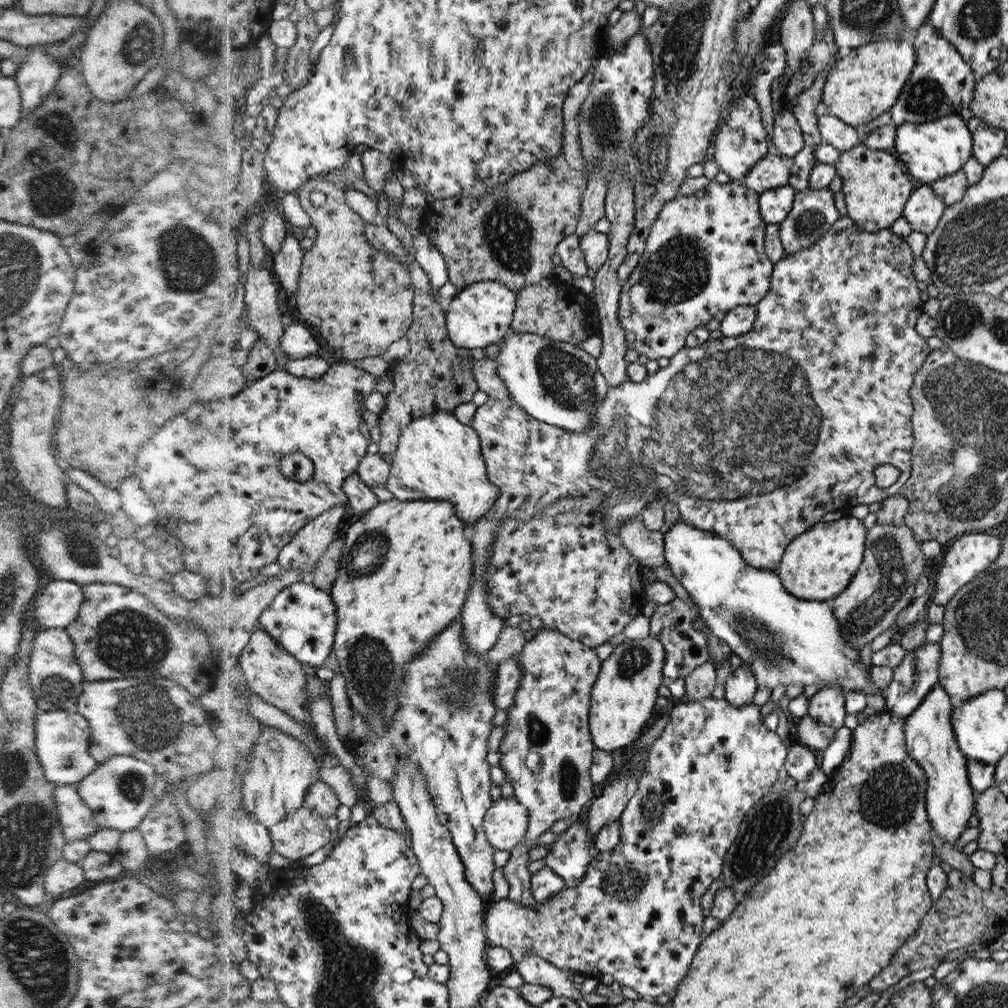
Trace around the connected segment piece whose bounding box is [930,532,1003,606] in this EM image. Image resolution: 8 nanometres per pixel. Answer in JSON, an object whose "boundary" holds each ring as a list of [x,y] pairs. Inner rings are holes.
{"boundary":[[[974,532],[974,533],[966,533],[961,537],[958,537],[956,541],[946,550],[944,556],[940,556],[944,558],[944,562],[939,566],[939,570],[937,572],[936,577],[936,588],[935,593],[933,593],[930,598],[931,602],[934,604],[939,604],[940,606],[945,606],[949,604],[949,601],[952,600],[953,596],[964,588],[965,585],[968,585],[969,582],[972,582],[976,577],[979,576],[980,573],[985,572],[994,561],[1001,554],[1001,540],[997,536],[988,535],[985,532]]]}

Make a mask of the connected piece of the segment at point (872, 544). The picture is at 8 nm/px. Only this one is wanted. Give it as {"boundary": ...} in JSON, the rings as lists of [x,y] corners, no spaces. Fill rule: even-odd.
{"boundary":[[[908,524],[880,525],[869,530],[865,558],[848,588],[834,599],[834,615],[839,620],[843,637],[851,647],[862,649],[878,634],[892,626],[896,614],[910,604],[916,580],[926,572],[926,558],[920,552],[914,531]]]}

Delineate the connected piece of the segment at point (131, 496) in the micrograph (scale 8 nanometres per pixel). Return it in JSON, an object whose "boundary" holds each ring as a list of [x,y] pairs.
{"boundary":[[[136,474],[126,477],[118,488],[122,509],[139,528],[156,523],[157,512],[152,501],[142,491],[142,483]]]}

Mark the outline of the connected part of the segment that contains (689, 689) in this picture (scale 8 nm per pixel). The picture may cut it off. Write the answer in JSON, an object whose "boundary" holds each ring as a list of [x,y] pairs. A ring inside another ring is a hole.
{"boundary":[[[706,663],[697,666],[692,674],[682,680],[686,688],[683,702],[695,702],[705,700],[712,696],[714,687],[716,686],[717,672],[720,664]]]}

